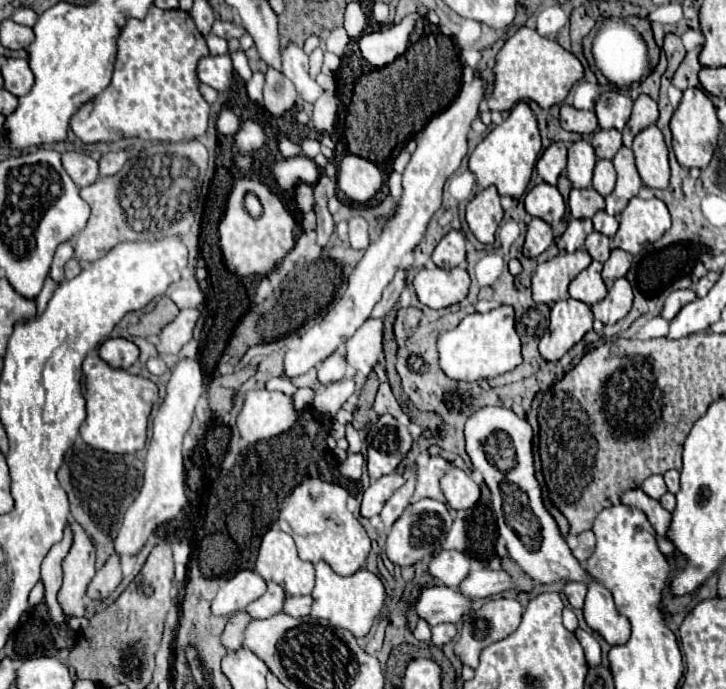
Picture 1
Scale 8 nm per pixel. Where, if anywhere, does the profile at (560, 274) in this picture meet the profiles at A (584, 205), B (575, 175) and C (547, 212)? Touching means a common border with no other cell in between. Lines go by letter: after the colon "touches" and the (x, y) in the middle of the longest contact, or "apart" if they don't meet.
A: apart
B: apart
C: apart

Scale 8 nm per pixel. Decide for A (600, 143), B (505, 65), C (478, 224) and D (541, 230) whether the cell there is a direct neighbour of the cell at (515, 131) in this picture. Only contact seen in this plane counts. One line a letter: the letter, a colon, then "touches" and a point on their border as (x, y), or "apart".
A: apart
B: touches (520, 101)
C: touches (494, 186)
D: apart

